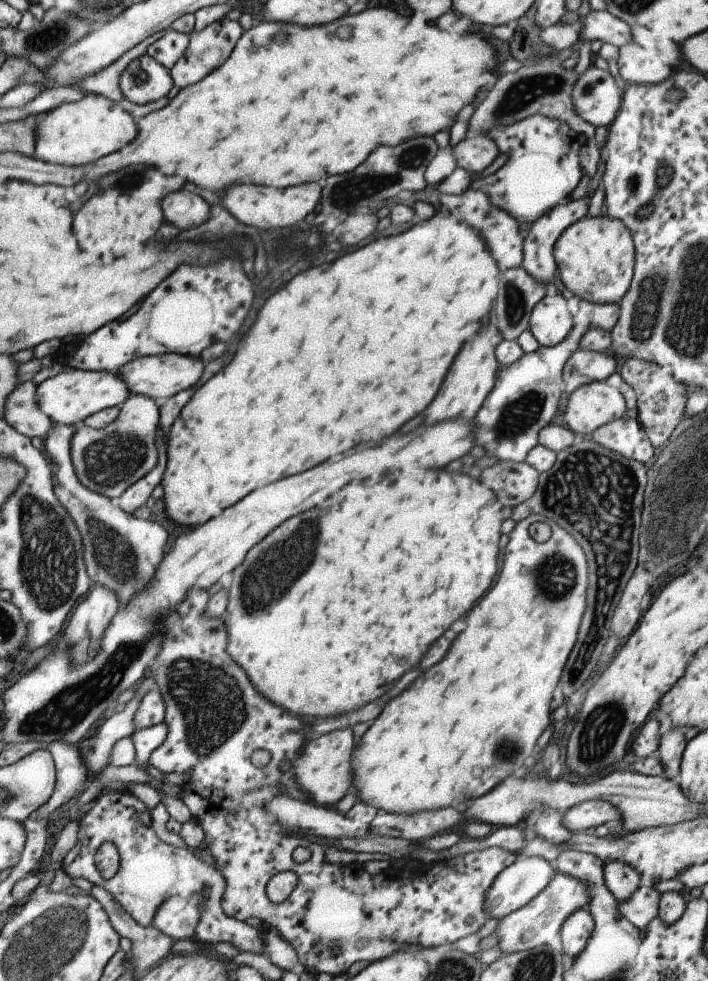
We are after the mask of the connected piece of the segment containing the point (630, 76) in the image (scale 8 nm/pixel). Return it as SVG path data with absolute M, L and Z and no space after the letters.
M637 43L618 47L618 73L625 83L655 84L669 76L669 66L649 62Z

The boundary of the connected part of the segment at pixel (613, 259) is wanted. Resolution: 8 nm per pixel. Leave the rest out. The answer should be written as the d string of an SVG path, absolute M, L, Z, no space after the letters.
M587 214L572 222L555 241L552 250L563 286L573 295L585 300L586 306L593 303L617 303L629 288L634 267L634 244L630 230L618 218L607 215L590 216Z

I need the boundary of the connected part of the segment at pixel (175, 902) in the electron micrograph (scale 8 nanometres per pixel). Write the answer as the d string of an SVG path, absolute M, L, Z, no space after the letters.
M193 892L187 898L169 898L161 902L151 925L173 941L194 937L194 928L200 917L197 910L199 898L201 894Z

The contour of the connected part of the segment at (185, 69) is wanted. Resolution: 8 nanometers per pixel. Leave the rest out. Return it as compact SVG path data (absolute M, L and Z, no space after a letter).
M225 17L212 21L199 31L193 29L188 34L187 48L185 48L183 54L173 63L173 66L168 69L173 84L178 86L179 89L183 88L184 86L196 83L204 76L207 76L212 70L221 66L227 60L229 53L233 50L242 32L241 26L237 21L231 21Z

